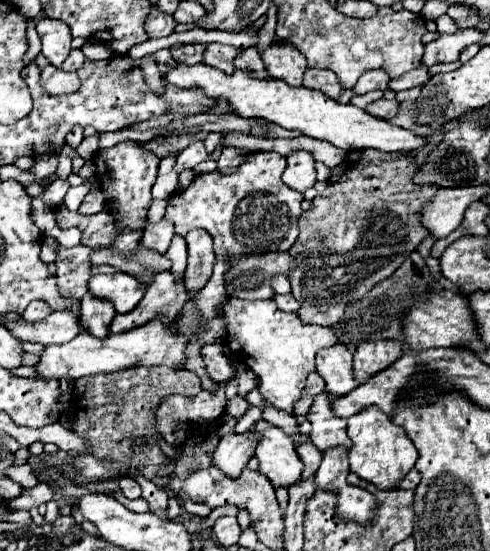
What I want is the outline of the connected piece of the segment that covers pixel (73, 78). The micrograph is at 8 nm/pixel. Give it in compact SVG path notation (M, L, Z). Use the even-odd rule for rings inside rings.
M49 64L41 72L39 84L51 96L65 96L65 94L73 94L79 88L79 76L77 74L67 74L61 68L55 68L55 66Z

